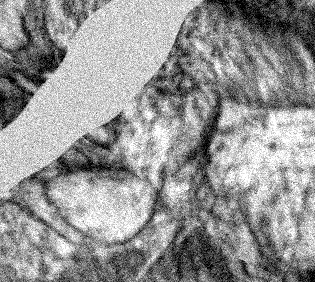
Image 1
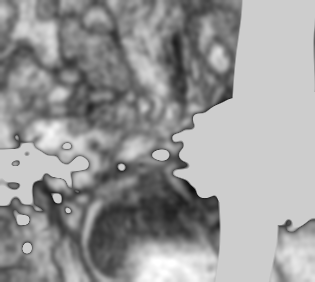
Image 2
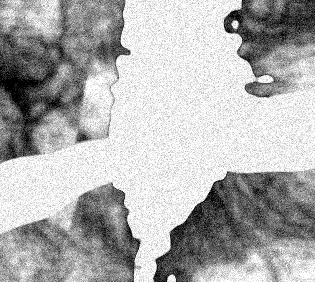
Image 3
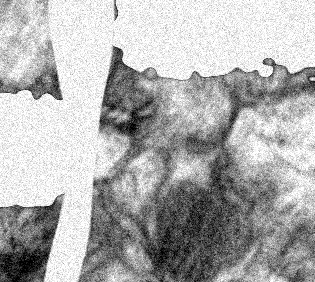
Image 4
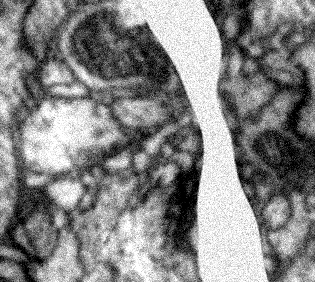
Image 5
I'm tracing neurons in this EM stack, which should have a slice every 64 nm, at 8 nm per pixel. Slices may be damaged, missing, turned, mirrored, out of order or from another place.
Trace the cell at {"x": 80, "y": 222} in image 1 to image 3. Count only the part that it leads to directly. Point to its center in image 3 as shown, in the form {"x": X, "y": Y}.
{"x": 100, "y": 93}

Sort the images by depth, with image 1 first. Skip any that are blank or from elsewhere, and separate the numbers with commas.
1, 4, 3, 5, 2

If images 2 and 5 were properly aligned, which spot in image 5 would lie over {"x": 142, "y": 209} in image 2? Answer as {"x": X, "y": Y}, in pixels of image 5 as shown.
{"x": 145, "y": 60}

